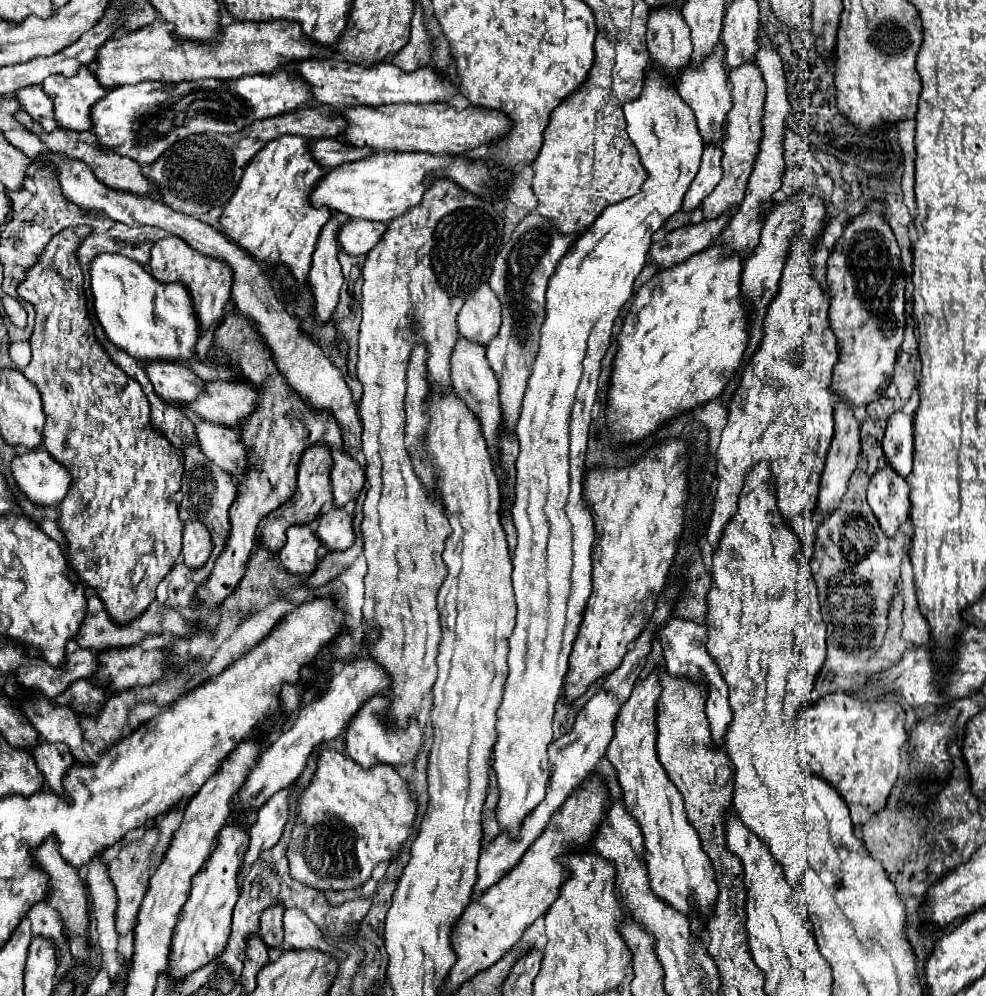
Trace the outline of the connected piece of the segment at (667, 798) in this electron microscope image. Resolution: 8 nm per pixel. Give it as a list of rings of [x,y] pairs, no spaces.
[[[652,671],[646,679],[636,681],[630,699],[622,705],[616,725],[614,725],[614,739],[608,745],[606,757],[610,759],[612,767],[618,771],[618,781],[624,791],[626,807],[638,819],[644,845],[646,845],[646,867],[650,873],[650,883],[654,893],[670,903],[674,909],[682,911],[684,915],[690,913],[688,897],[694,895],[696,907],[706,923],[714,901],[716,901],[716,881],[712,861],[702,849],[702,841],[698,831],[690,825],[684,813],[684,801],[678,793],[676,785],[668,779],[666,771],[662,769],[656,753],[656,705],[662,693],[660,673]]]

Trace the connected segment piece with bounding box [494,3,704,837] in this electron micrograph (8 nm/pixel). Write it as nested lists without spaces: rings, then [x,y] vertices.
[[[676,3],[650,9],[646,39],[650,59],[660,69],[654,69],[654,65],[648,69],[640,97],[624,105],[624,115],[628,123],[626,131],[640,153],[648,179],[638,195],[604,209],[594,225],[562,257],[558,271],[548,283],[540,351],[516,427],[518,439],[502,431],[498,441],[500,461],[508,473],[506,493],[510,499],[514,495],[514,473],[518,471],[516,499],[512,505],[512,517],[518,529],[518,547],[512,557],[512,587],[518,615],[510,635],[510,675],[504,685],[502,705],[498,707],[498,741],[494,745],[494,771],[500,787],[498,823],[512,837],[518,833],[522,819],[546,793],[546,747],[552,741],[554,705],[562,695],[568,657],[590,597],[590,553],[596,527],[582,481],[600,361],[610,345],[614,319],[632,295],[634,279],[646,263],[652,235],[670,215],[682,209],[682,199],[698,173],[704,149],[696,117],[670,81],[670,77],[678,77],[678,71],[692,55],[690,27],[684,21],[682,9]]]

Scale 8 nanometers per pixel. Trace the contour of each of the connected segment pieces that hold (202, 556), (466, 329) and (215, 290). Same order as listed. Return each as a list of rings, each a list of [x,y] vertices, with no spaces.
[[[186,521],[182,543],[184,563],[192,569],[200,569],[208,561],[210,553],[212,553],[210,531],[200,521]]]
[[[482,283],[458,313],[460,335],[480,345],[488,345],[498,335],[500,321],[500,301],[488,283]]]
[[[170,235],[166,239],[160,239],[152,247],[150,267],[152,267],[152,275],[164,283],[174,283],[174,281],[186,283],[186,287],[190,289],[190,295],[194,297],[194,309],[198,309],[198,321],[202,329],[208,329],[214,321],[218,323],[222,321],[222,311],[230,299],[232,279],[234,279],[234,271],[230,269],[228,263],[216,257],[206,257],[194,251],[186,241],[182,241],[182,237]]]

